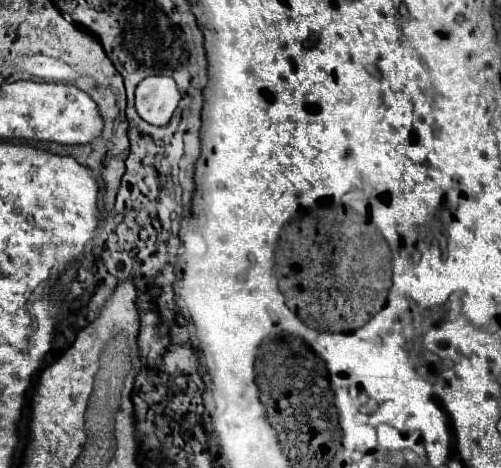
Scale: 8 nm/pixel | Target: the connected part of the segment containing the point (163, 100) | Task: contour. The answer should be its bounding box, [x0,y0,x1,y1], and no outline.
[135,76,181,126]

